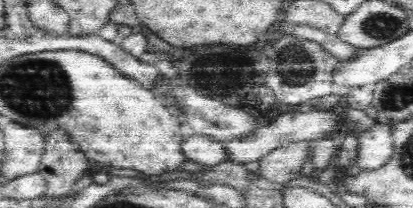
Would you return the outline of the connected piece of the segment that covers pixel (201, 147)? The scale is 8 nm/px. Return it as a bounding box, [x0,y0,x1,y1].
[180,135,224,165]

